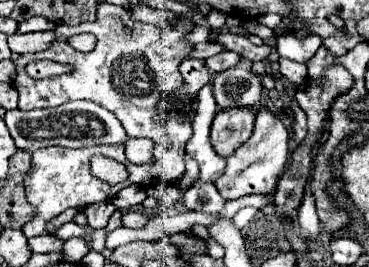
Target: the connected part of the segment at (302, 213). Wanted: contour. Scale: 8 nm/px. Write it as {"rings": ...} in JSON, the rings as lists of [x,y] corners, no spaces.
{"rings":[[[308,179],[308,183],[306,183],[304,197],[302,197],[302,203],[298,207],[298,223],[300,223],[302,233],[308,241],[316,239],[316,235],[320,233],[320,221],[316,215],[316,205],[314,205],[314,195],[312,195],[310,183],[312,183],[312,179]]]}

